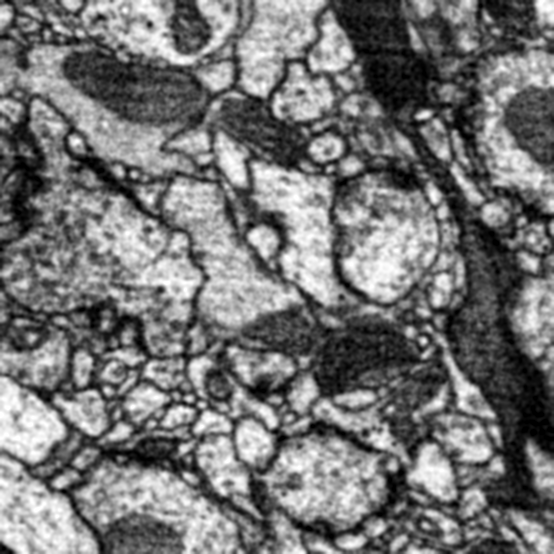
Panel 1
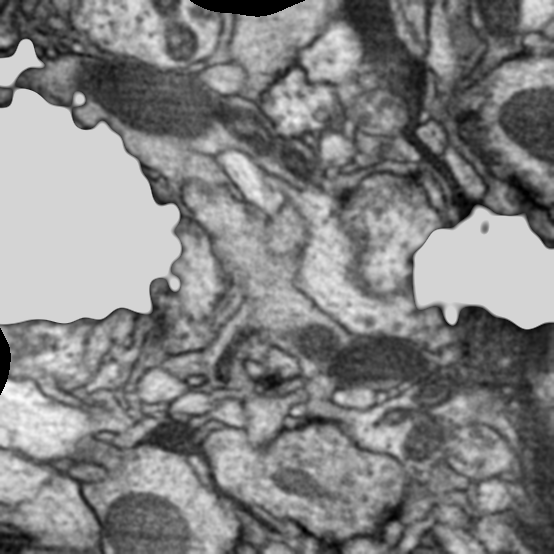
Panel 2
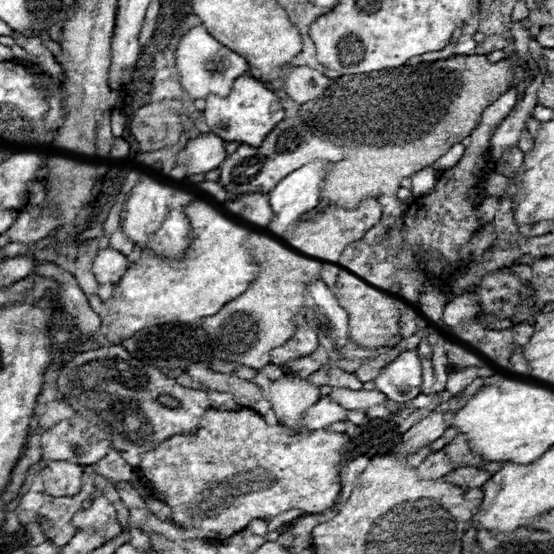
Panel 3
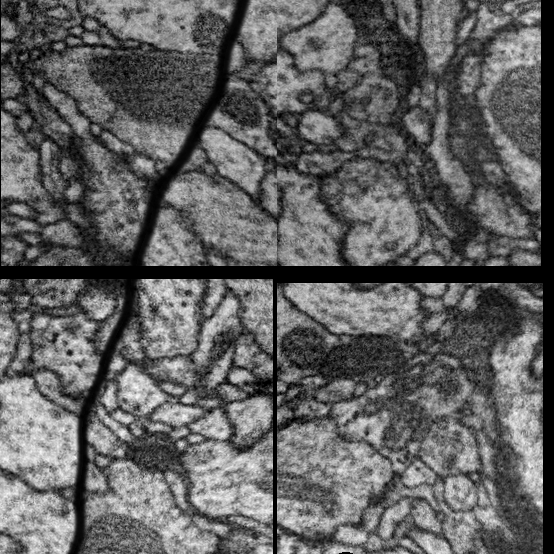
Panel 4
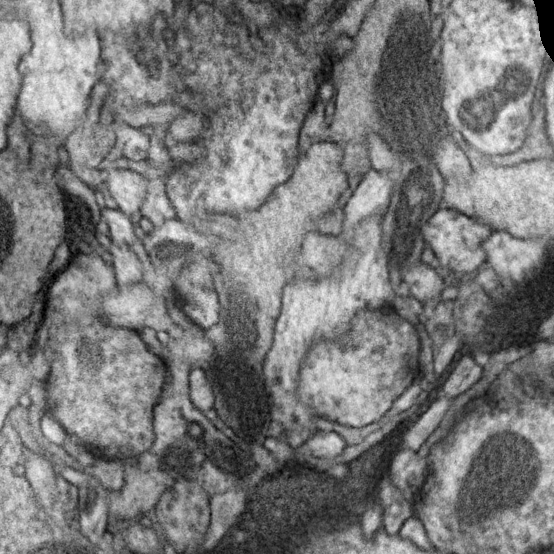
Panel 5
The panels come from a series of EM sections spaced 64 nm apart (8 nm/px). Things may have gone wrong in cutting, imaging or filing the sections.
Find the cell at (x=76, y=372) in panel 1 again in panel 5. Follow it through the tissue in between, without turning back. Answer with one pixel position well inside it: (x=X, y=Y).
(x=161, y=113)

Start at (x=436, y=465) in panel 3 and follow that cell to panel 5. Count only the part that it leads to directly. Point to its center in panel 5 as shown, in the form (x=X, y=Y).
(x=42, y=156)

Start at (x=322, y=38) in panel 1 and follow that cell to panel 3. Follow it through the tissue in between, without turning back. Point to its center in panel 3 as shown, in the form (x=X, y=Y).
(x=203, y=67)

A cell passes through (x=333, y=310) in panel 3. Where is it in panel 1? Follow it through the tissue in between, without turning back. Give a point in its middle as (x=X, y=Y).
(x=212, y=382)

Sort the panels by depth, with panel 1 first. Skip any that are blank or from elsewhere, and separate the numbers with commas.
1, 5, 2, 4, 3

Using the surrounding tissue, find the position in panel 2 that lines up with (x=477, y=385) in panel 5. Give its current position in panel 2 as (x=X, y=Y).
(x=446, y=125)

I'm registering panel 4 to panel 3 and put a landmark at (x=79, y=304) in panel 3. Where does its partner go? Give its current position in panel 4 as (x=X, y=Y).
(x=462, y=310)

